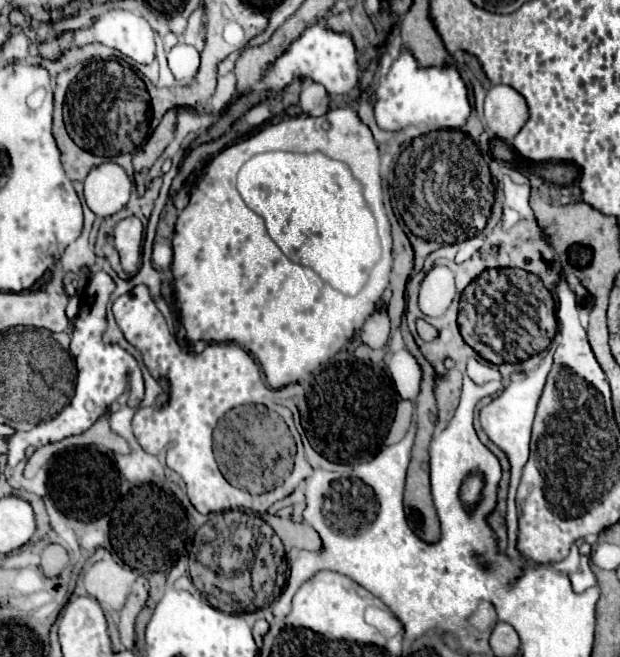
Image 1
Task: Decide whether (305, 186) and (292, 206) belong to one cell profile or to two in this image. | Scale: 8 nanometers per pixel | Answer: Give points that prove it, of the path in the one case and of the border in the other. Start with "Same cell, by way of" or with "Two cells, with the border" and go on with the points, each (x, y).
Same cell, by way of (304, 200)

